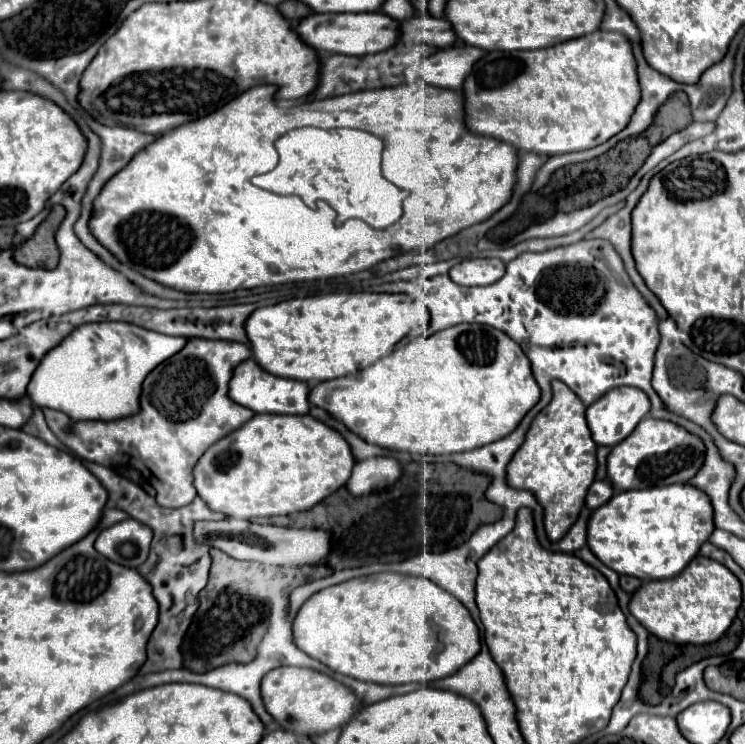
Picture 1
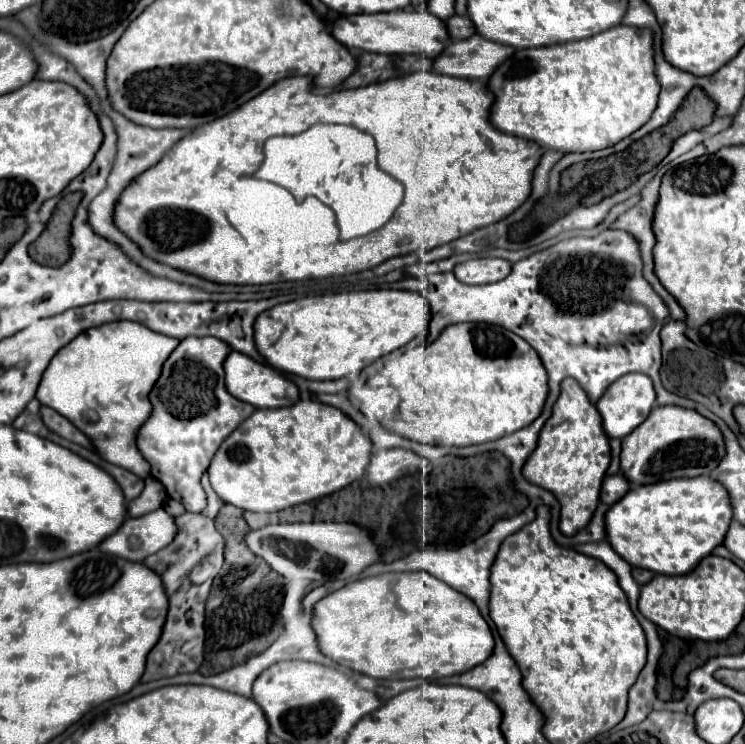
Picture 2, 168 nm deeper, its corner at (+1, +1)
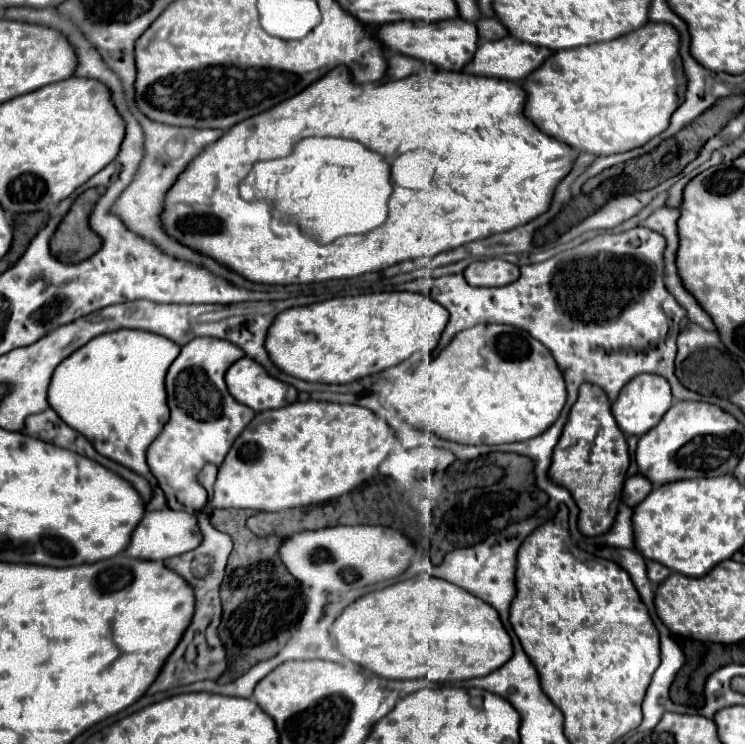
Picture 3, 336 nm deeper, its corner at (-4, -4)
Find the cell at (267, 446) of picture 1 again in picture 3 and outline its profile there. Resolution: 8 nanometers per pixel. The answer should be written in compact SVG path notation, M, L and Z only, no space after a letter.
M296 401L282 409L262 411L240 433L220 465L218 479L214 483L214 507L254 509L254 511L282 511L292 507L306 507L336 499L364 481L372 479L378 465L394 447L392 429L378 419L372 411L358 405L320 403L320 401Z

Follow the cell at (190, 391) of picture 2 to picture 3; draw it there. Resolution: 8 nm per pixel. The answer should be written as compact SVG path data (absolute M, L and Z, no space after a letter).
M196 337L182 347L180 355L168 369L166 393L170 419L162 433L150 443L146 457L150 471L160 479L160 489L166 493L168 507L198 515L206 505L206 489L196 481L196 475L206 463L220 465L232 447L234 439L246 429L256 415L246 405L238 403L226 387L224 375L232 361L238 361L244 351L230 341L214 337Z

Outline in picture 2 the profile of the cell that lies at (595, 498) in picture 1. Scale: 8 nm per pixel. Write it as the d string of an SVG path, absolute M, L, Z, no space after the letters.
M623 474L607 476L603 482L603 490L601 490L601 502L615 504L627 494L627 490L629 490L629 480Z

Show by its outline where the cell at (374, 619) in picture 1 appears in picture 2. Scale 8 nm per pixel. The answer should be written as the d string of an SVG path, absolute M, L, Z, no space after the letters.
M389 572L355 580L333 594L327 594L315 606L313 630L317 632L319 648L325 656L373 678L409 676L411 672L413 678L425 680L453 676L485 662L495 648L493 632L475 602L427 572Z

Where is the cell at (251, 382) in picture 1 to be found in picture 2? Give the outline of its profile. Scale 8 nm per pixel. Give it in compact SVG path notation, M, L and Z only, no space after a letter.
M235 350L225 360L225 386L235 398L253 404L255 408L283 408L283 406L293 406L299 400L299 390L291 380L281 376L273 368L259 364Z

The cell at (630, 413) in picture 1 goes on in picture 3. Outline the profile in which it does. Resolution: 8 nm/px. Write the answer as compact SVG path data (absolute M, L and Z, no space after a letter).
M644 373L636 375L632 381L628 381L628 385L622 387L618 399L612 403L612 415L622 433L640 437L660 421L660 417L670 409L670 405L672 405L672 393L668 381L660 375Z

